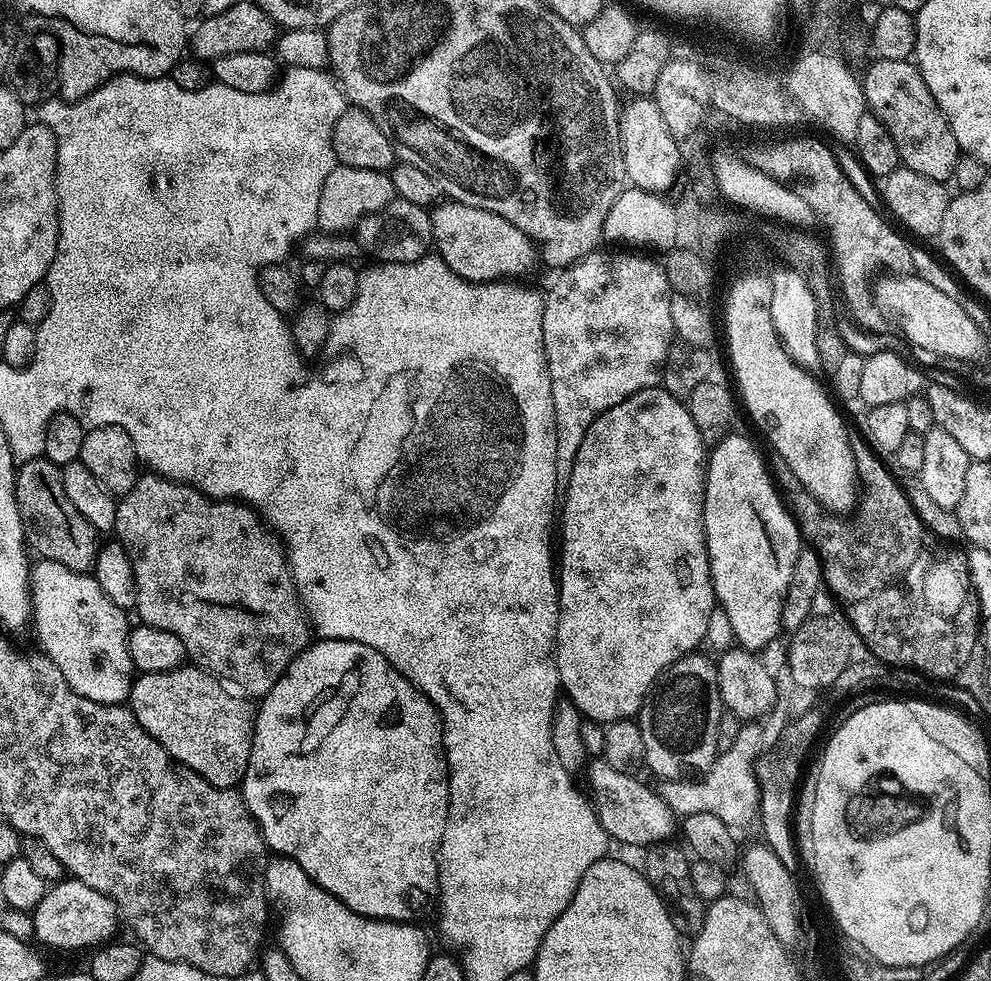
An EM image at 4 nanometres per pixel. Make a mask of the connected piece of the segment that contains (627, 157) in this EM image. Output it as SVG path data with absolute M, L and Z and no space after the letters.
M633 97L630 100L625 105L623 103L619 118L624 169L628 180L633 187L657 194L667 193L680 164L679 143L668 132L659 106L651 97Z

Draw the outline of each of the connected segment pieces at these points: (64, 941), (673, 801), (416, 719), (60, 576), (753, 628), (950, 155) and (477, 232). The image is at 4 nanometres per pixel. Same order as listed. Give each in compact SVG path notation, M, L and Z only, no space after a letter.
M75 878L53 883L31 917L35 939L48 948L61 948L64 952L76 952L79 948L92 950L109 943L115 937L112 935L116 932L116 923L119 925L122 920L116 903L109 896Z
M756 722L741 723L734 746L717 755L710 767L701 775L704 776L701 780L692 780L696 778L678 779L663 785L665 787L662 788L664 800L677 817L683 818L690 814L714 814L714 818L722 818L722 822L733 829L740 828L743 824L750 823L751 820L753 823L757 819L760 810L761 788L755 778L755 762L766 744L764 732L758 725L759 723Z
M320 638L315 642L309 643L308 647L292 660L291 666L284 671L282 678L278 678L278 682L274 682L272 689L263 696L259 704L254 712L256 725L254 726L254 734L252 735L250 762L248 763L248 769L242 781L242 795L248 807L248 812L256 819L256 825L260 827L260 833L264 836L265 845L267 845L275 855L285 856L294 862L298 862L298 866L302 866L302 870L306 870L306 874L314 883L318 886L322 886L322 890L334 894L334 898L341 900L346 907L350 910L354 910L359 916L367 916L373 920L420 922L420 919L422 919L431 908L433 911L433 909L437 907L440 899L438 857L440 854L442 834L446 830L446 822L448 821L448 760L444 756L444 722L441 720L440 714L433 706L431 700L429 700L419 688L414 687L389 660L382 658L382 654L378 654L378 650L374 650L362 642L354 642L353 640L326 640Z
M41 559L35 561L32 568L32 587L30 591L32 594L32 616L34 624L36 620L36 636L40 639L41 646L44 647L43 655L51 660L54 666L58 666L58 670L62 670L62 678L66 678L66 682L71 686L72 691L82 694L82 698L90 698L99 704L124 704L132 692L132 681L134 679L132 659L128 653L129 613L123 608L114 606L114 602L110 602L110 598L106 598L106 594L102 594L102 586L98 586L95 576L86 572L75 572L66 566L58 566L58 562Z
M729 434L711 449L710 455L706 460L706 483L704 486L704 537L708 543L708 565L712 571L712 591L715 603L722 610L726 610L726 615L730 618L730 626L734 626L736 635L735 643L741 648L749 650L761 650L776 635L781 635L780 615L782 614L782 602L786 594L786 586L790 582L790 574L794 574L794 562L798 562L798 554L802 547L802 537L800 529L796 527L796 522L792 518L792 513L786 507L785 501L780 501L781 493L778 491L773 477L770 475L769 465L766 460L760 457L760 452L744 436Z
M873 59L871 63L868 73L862 76L867 111L876 116L878 122L886 126L890 138L894 138L894 146L898 146L901 165L914 170L914 174L922 174L922 178L941 182L951 181L954 166L959 162L962 153L938 102L934 102L934 94L930 94L930 86L926 86L920 69L912 60Z
M437 203L430 214L432 242L446 266L463 280L471 280L474 284L491 284L510 278L506 276L524 276L538 264L536 245L530 237L522 234L522 230L518 230L518 226L506 222L506 218L478 206L444 203Z

